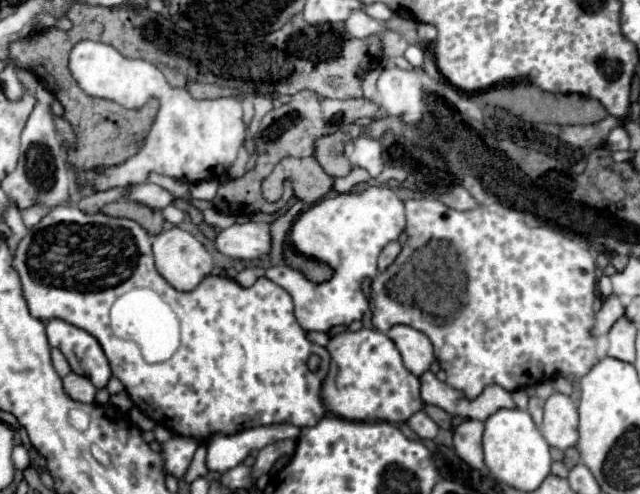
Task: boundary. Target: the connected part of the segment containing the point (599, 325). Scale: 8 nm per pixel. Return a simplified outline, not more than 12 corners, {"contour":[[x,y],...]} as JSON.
{"contour":[[616,295],[602,297],[592,335],[604,335],[624,315]]}

